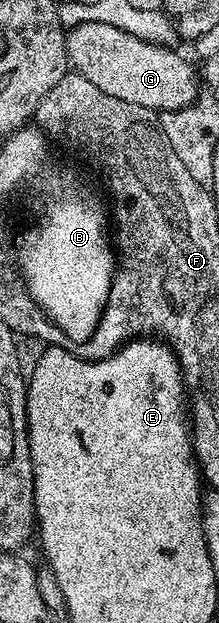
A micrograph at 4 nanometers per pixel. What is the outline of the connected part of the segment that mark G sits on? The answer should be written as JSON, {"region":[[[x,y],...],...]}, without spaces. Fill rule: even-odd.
{"region":[[[88,22],[80,24],[77,28],[71,29],[67,33],[68,37],[68,59],[71,67],[79,72],[81,76],[90,78],[90,82],[94,82],[94,86],[98,86],[98,90],[106,90],[106,94],[111,94],[113,98],[122,98],[122,102],[134,102],[138,106],[146,106],[154,109],[157,114],[161,112],[177,112],[180,108],[187,107],[188,104],[193,104],[198,99],[198,91],[196,92],[196,80],[198,84],[198,72],[191,68],[182,57],[179,56],[176,50],[171,47],[165,47],[162,44],[152,44],[150,41],[143,41],[142,38],[134,38],[134,34],[129,32],[124,33],[118,30],[118,26],[106,26],[106,22]]]}

